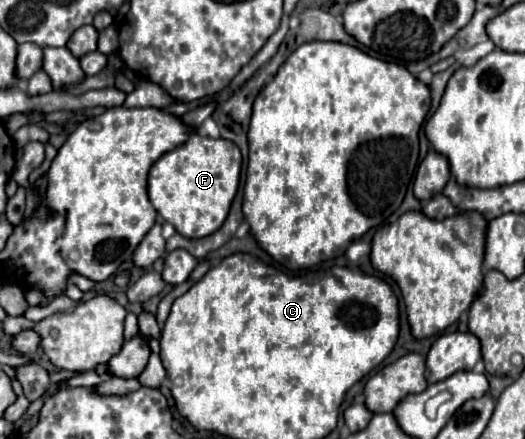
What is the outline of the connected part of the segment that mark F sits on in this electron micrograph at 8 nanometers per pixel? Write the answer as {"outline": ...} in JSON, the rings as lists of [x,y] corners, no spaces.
{"outline":[[[190,134],[182,146],[166,152],[152,166],[148,180],[150,202],[182,236],[194,240],[210,236],[224,224],[230,212],[240,182],[240,168],[242,154],[234,142]]]}

